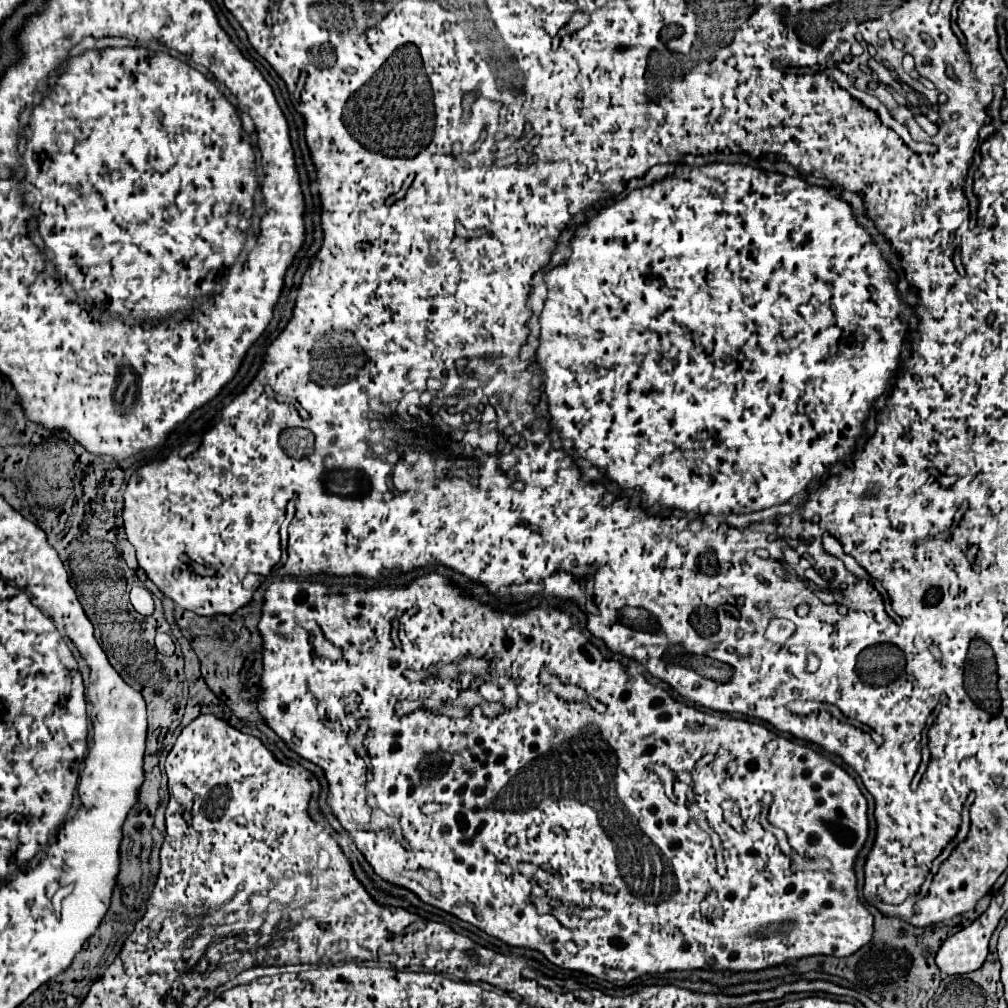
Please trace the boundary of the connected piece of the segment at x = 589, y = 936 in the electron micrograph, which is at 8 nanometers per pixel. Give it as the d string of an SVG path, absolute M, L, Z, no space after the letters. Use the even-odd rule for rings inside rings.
M428 574L428 576L422 576L410 582L408 586L400 586L400 588L398 586L378 588L376 586L368 590L354 588L354 586L338 590L338 588L326 588L322 584L312 584L312 582L278 580L278 582L272 582L270 588L266 590L262 620L260 620L260 630L264 638L264 672L262 672L262 696L258 698L258 710L262 712L264 720L272 726L272 730L284 742L288 742L300 756L324 768L324 774L330 782L328 802L332 806L332 812L336 814L344 830L352 834L356 846L362 850L362 854L372 864L376 874L380 874L384 880L390 880L398 886L412 890L426 904L432 904L444 912L454 914L456 918L464 922L470 922L472 926L484 930L488 936L496 936L510 946L536 948L552 964L560 968L586 972L602 980L610 980L610 982L616 982L616 980L632 982L634 978L642 974L656 974L656 972L668 972L668 970L692 970L692 968L760 970L760 968L782 964L784 960L794 960L794 958L804 958L804 956L814 956L814 954L830 954L830 956L842 958L842 956L854 954L858 948L870 942L872 914L864 908L864 904L858 898L856 876L852 872L854 858L864 846L866 836L868 836L866 798L862 796L856 780L844 768L820 756L812 748L790 742L788 738L778 736L760 724L730 718L730 716L712 716L702 710L690 708L682 702L676 702L666 690L646 682L638 664L626 662L626 668L624 668L624 664L620 664L618 660L606 660L592 646L591 641L580 630L574 628L568 619L568 614L560 612L558 608L540 604L538 608L530 612L522 612L522 614L502 612L481 603L473 596L466 595L455 582L449 580L451 579L438 576L438 574ZM394 624L398 628L398 640L392 638ZM316 626L322 628L330 644L342 650L342 660L328 660L318 654L318 650L314 648L314 634L308 630ZM492 676L494 678L508 676L502 682L504 694L499 685L486 682ZM447 678L458 678L458 680L445 680ZM558 682L564 686L582 688L584 698L576 698L576 692L558 692ZM520 698L524 700L524 720L490 720L488 718L488 716L497 716L503 709L515 707ZM362 720L370 720L370 730L368 730L368 746L370 746L368 752L372 758L370 776L368 776L368 768L364 760L348 744L348 732L358 730ZM688 770L690 774L686 774L686 778L692 778L692 786L687 787L678 778L684 778L684 772ZM766 790L772 792L772 804L766 816L768 824L778 828L786 836L786 842L790 844L788 854L780 850L778 838L774 834L768 834L768 832L756 834L754 824L746 818L743 819L739 813L737 813L737 830L741 832L734 832L732 836L724 834L722 802L731 798L729 801L736 802L740 808L744 806L750 808L748 800L752 802L754 792L764 794ZM376 812L382 812L382 816L386 816L386 822L388 822L386 826L376 826L376 828L370 826ZM532 824L536 824L538 830L528 830ZM568 942L574 942L574 948L566 948Z

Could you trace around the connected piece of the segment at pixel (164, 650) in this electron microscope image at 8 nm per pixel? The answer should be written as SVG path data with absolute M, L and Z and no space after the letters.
M156 634L156 650L160 654L166 654L166 656L172 656L174 654L174 642L168 634Z

